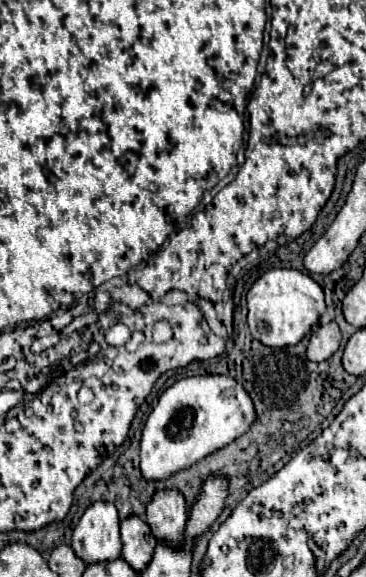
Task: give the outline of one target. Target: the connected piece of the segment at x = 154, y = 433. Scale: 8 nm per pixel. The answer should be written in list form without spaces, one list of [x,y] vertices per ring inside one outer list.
[[[191,376],[175,382],[163,392],[157,408],[145,422],[141,436],[141,474],[145,480],[167,480],[179,470],[187,470],[209,454],[235,442],[255,422],[255,406],[245,388],[231,376]]]

